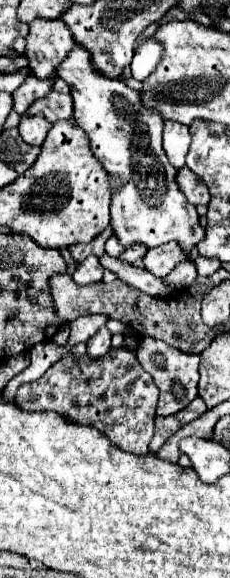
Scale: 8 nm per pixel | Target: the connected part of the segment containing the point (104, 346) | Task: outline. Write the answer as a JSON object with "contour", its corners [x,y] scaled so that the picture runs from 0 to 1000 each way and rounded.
{"contour":[[[443,566],[391,590],[383,590],[383,614],[391,618],[452,618],[478,607],[478,583],[487,576]]]}

